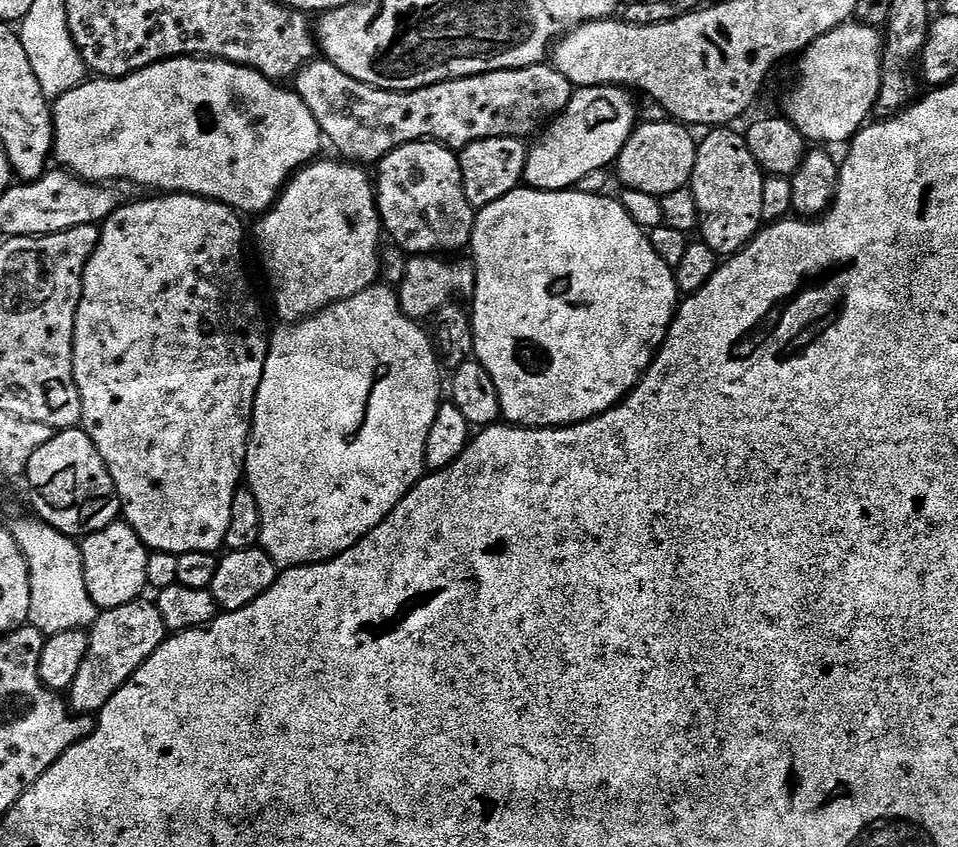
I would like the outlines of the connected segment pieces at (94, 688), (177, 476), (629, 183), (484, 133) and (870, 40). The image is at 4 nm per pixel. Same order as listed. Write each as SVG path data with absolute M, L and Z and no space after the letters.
M148 598L126 602L126 606L105 608L96 617L88 632L88 649L72 687L66 693L66 703L76 714L99 714L114 698L114 694L162 646L169 635L168 627L158 614L158 606Z
M184 192L156 194L153 197L153 200L134 201L135 199L133 199L131 202L125 202L114 210L114 214L110 214L110 218L104 221L100 228L100 241L84 271L82 298L78 302L78 314L74 322L74 382L78 386L78 394L82 398L80 424L84 433L90 438L90 442L94 442L98 454L102 454L102 462L106 462L106 470L114 482L116 493L120 496L123 519L136 531L138 538L148 549L154 552L172 552L176 556L187 552L219 553L224 548L226 529L230 527L230 506L234 506L234 494L242 487L242 481L245 479L244 463L248 453L248 439L252 433L254 398L258 394L258 382L262 382L262 370L266 366L270 327L268 328L267 322L264 321L264 308L256 301L256 296L252 293L252 284L248 281L247 274L244 273L244 224L240 221L243 220L241 213L217 200L207 200L205 196L188 196Z
M671 119L657 124L641 123L632 131L632 137L626 142L626 146L622 146L614 165L614 171L624 183L623 187L656 197L685 187L692 178L698 143L697 137L692 137L688 132L691 131L685 125Z
M314 58L309 64L303 64L296 73L294 91L300 95L302 102L306 102L306 106L310 106L310 114L314 114L314 122L318 122L323 139L327 143L329 140L341 152L337 153L345 161L361 166L376 166L398 146L406 146L419 140L434 140L438 144L445 144L447 148L459 150L482 138L535 137L545 125L564 111L564 107L570 102L574 86L566 78L566 74L545 62L525 68L487 72L481 76L444 80L441 84L431 84L413 92L391 92L358 82L350 78L350 74L342 74L342 70L338 70L338 66L334 66L329 60Z
M849 22L830 30L830 34L822 34L822 38L818 38L809 48L799 53L799 60L800 69L796 72L796 85L784 100L783 115L799 130L805 141L813 145L847 145L852 137L869 123L870 117L876 111L880 71L884 61L884 42L881 33L865 24Z

